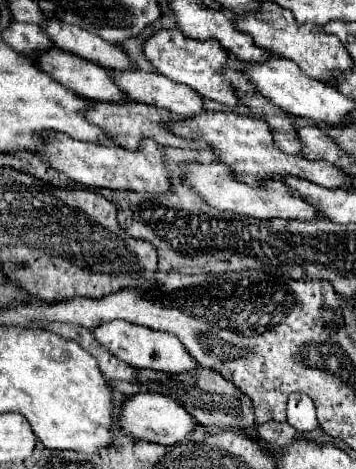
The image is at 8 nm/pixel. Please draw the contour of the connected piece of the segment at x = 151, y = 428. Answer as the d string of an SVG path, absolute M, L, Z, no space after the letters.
M138 393L134 397L128 397L120 421L126 435L132 435L136 439L148 439L166 447L188 439L190 433L194 433L194 429L198 427L198 421L192 415L188 415L188 411L182 405L158 393Z

